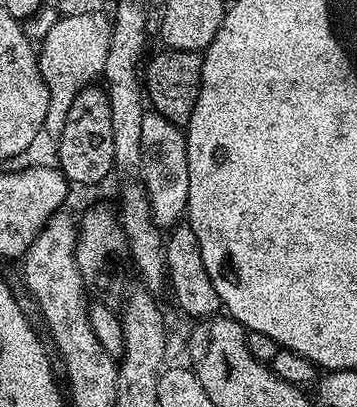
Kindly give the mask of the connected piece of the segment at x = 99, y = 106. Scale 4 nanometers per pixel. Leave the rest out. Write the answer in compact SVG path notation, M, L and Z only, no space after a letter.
M94 83L79 91L55 145L56 164L74 186L97 185L108 173L114 172L115 139L111 136L111 103L100 84Z

